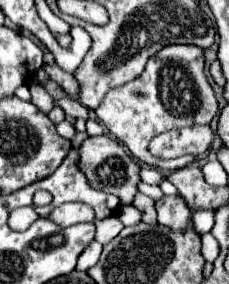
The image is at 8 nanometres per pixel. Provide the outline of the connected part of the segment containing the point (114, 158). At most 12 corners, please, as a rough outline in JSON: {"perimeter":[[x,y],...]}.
{"perimeter":[[108,135],[84,139],[90,187],[130,205],[140,165]]}

